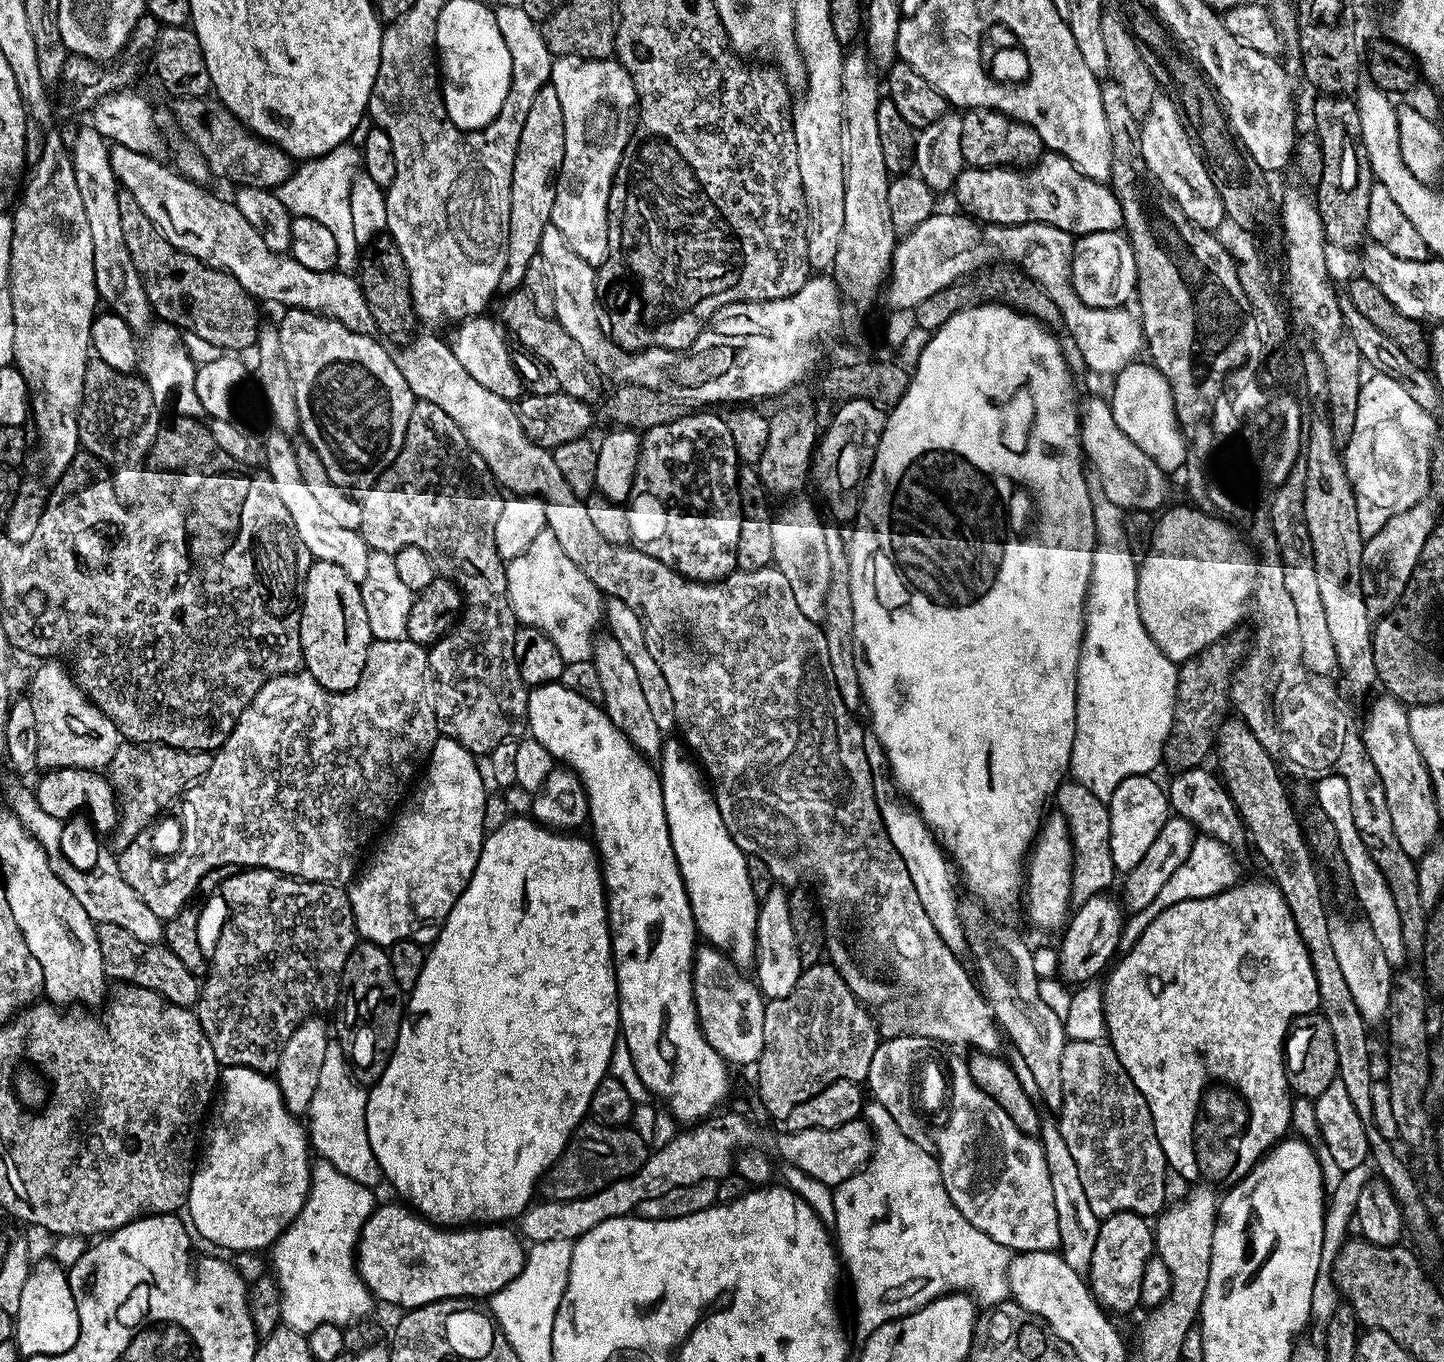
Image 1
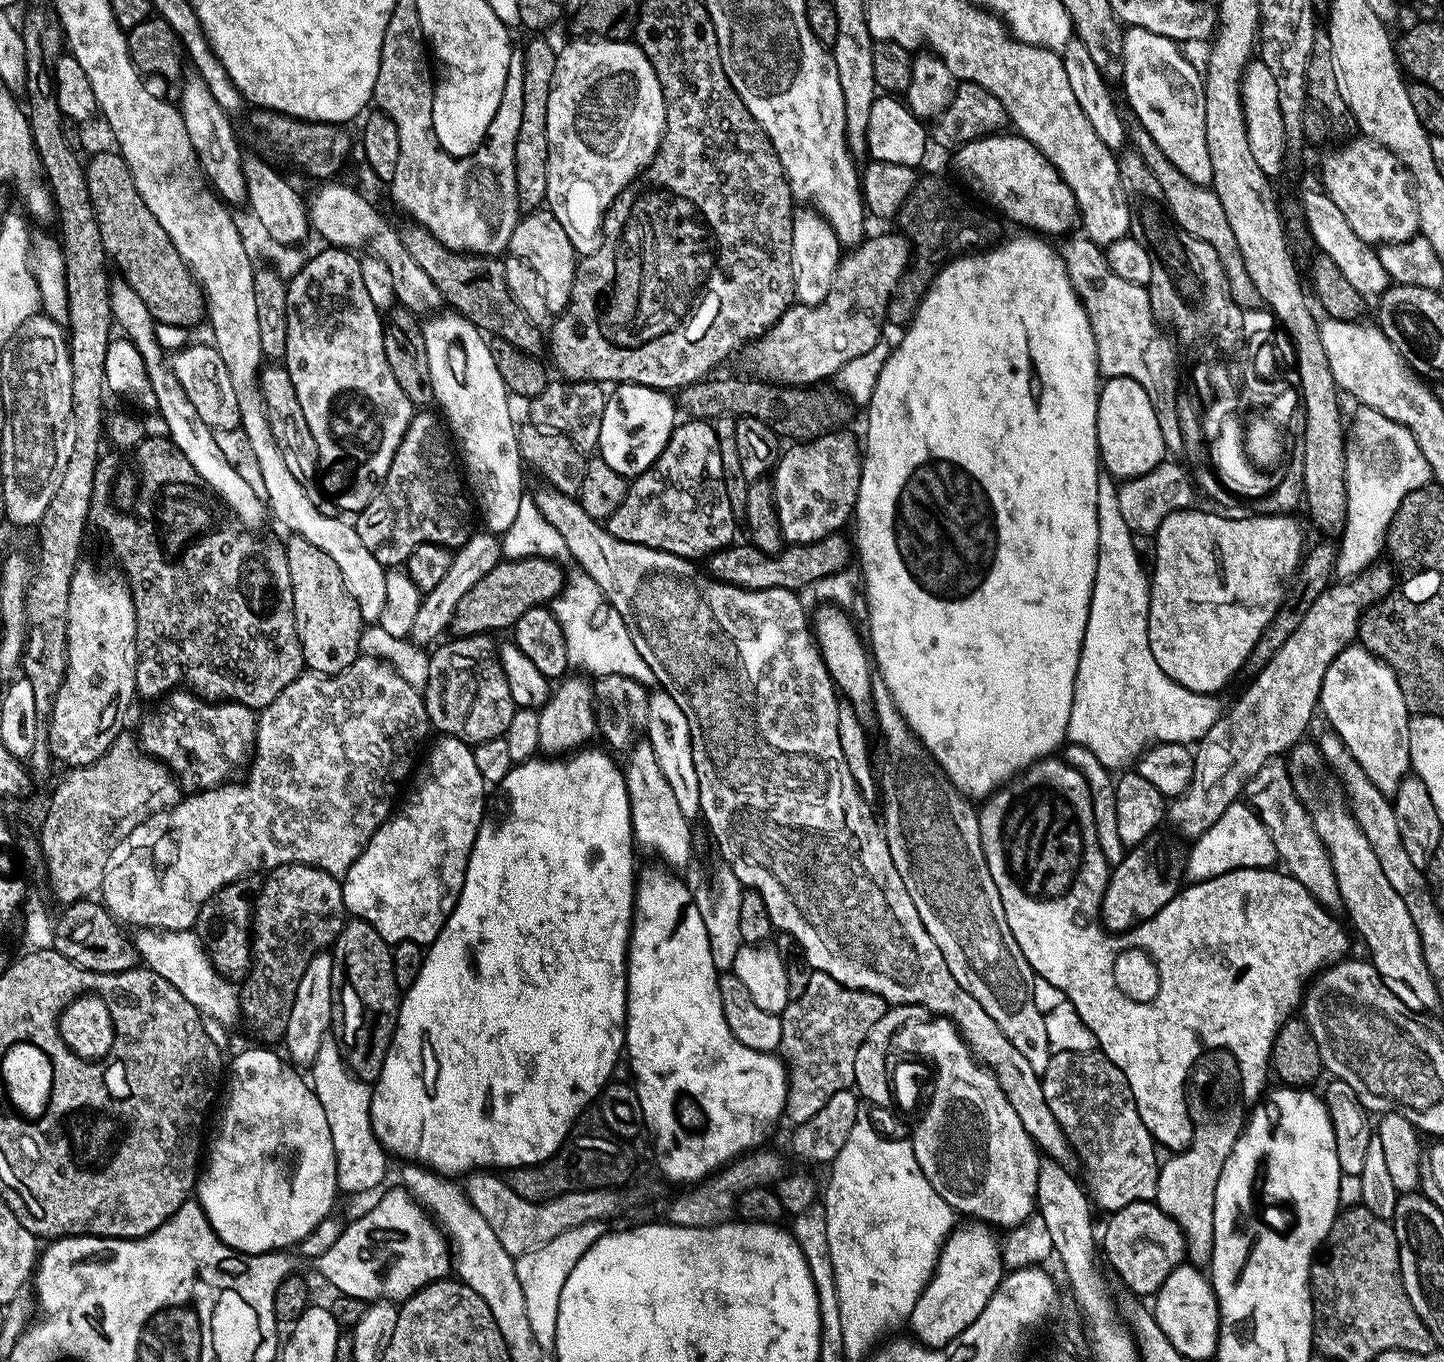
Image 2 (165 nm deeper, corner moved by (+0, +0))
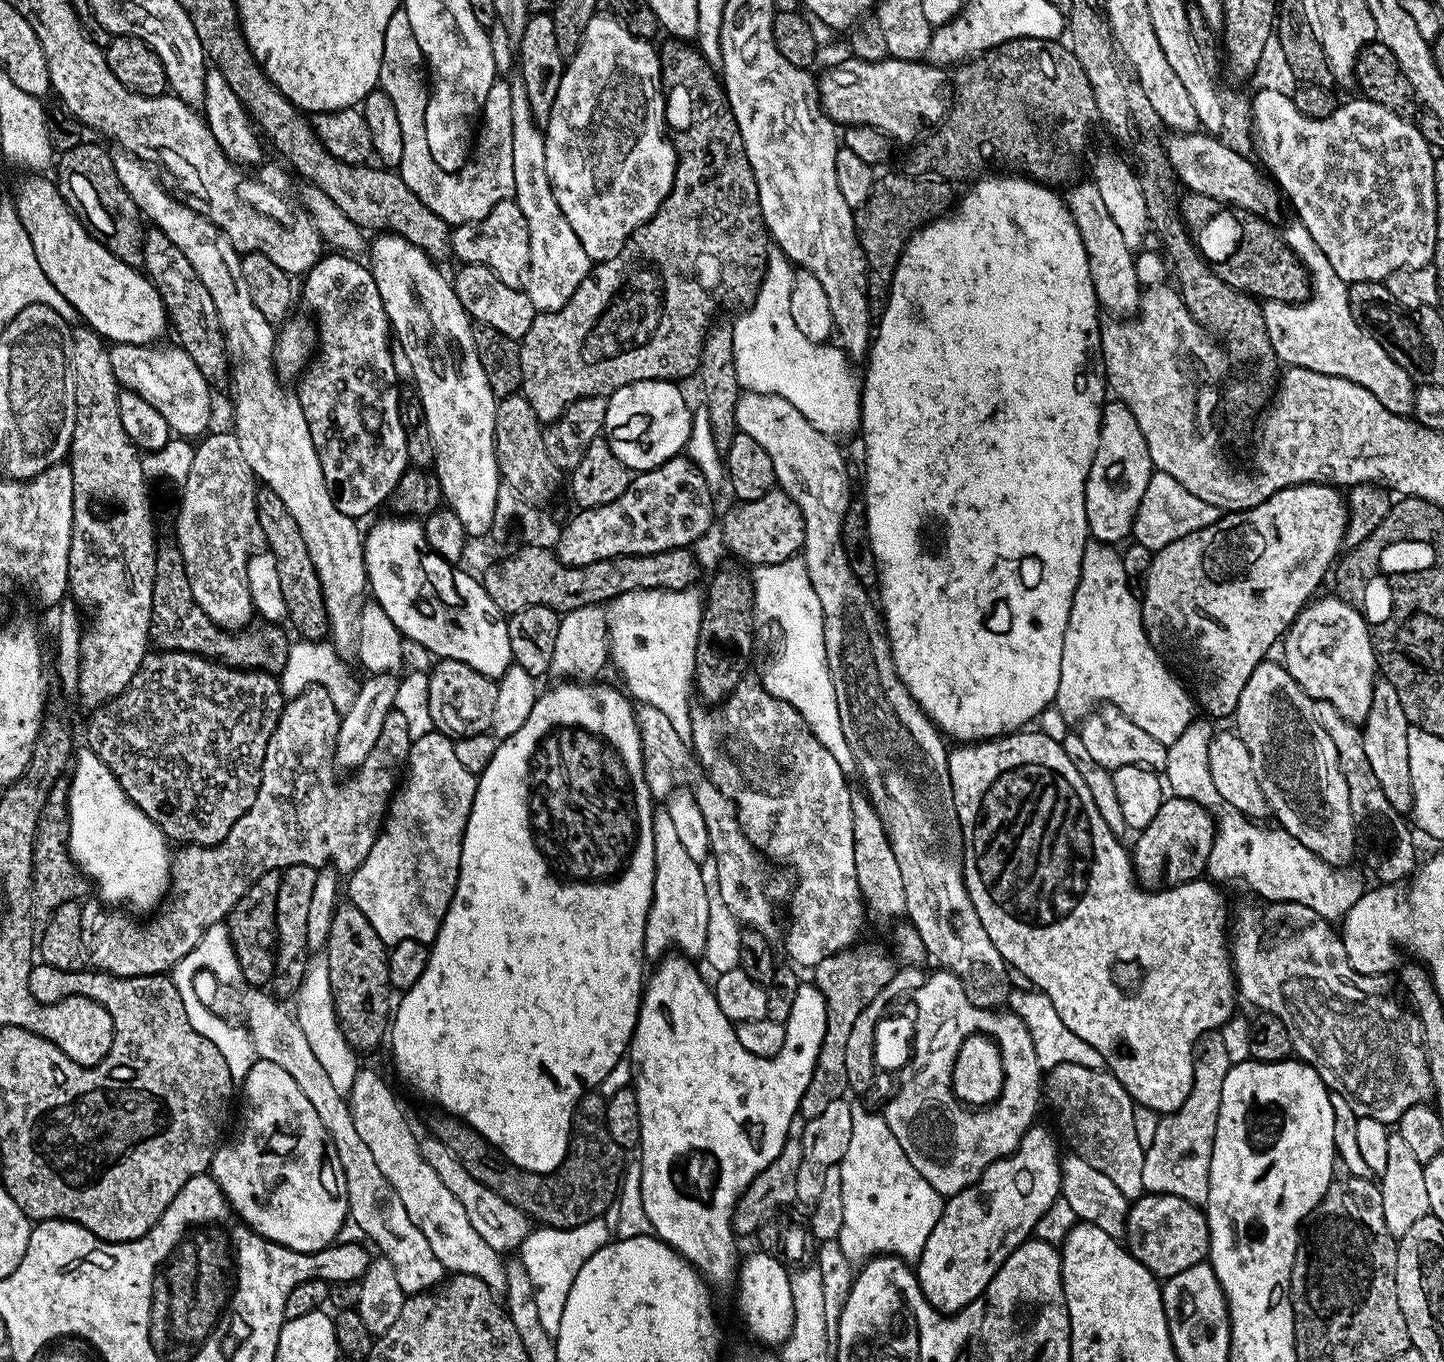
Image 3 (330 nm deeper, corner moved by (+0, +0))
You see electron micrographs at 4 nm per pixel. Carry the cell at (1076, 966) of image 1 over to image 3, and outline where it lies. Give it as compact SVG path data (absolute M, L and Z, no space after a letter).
M1173 795L1160 805L1158 814L1145 828L1139 829L1136 849L1131 849L1132 867L1141 888L1173 888L1205 875L1210 846L1216 837L1217 821L1204 809L1203 803Z

